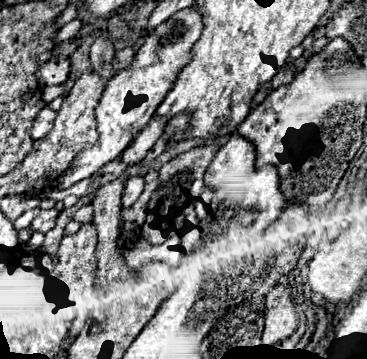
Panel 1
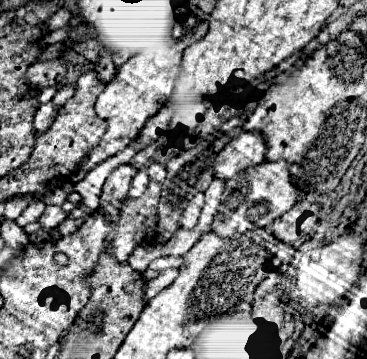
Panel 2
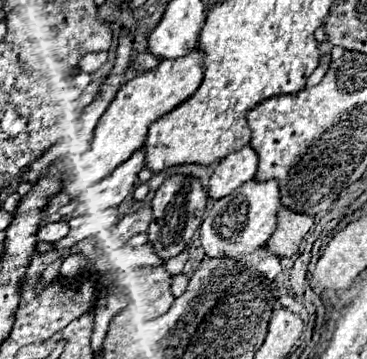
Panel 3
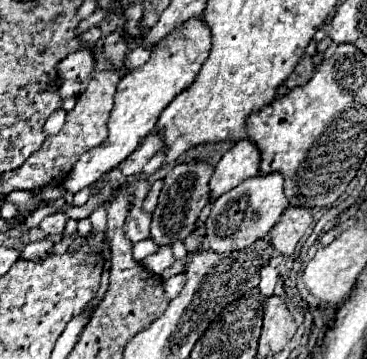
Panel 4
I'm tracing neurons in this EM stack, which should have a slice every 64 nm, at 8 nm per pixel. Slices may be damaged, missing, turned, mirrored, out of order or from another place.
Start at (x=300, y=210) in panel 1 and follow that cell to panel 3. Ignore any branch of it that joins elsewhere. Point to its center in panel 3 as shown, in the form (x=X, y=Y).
(x=286, y=243)

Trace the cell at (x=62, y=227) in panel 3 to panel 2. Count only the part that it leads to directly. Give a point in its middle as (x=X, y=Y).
(x=53, y=215)

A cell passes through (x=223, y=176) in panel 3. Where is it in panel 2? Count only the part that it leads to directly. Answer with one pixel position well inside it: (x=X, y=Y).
(x=248, y=151)

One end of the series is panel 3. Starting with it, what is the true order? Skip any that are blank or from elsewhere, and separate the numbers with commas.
3, 4, 1, 2

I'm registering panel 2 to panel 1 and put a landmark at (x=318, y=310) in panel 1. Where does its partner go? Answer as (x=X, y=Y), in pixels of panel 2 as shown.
(x=311, y=312)

